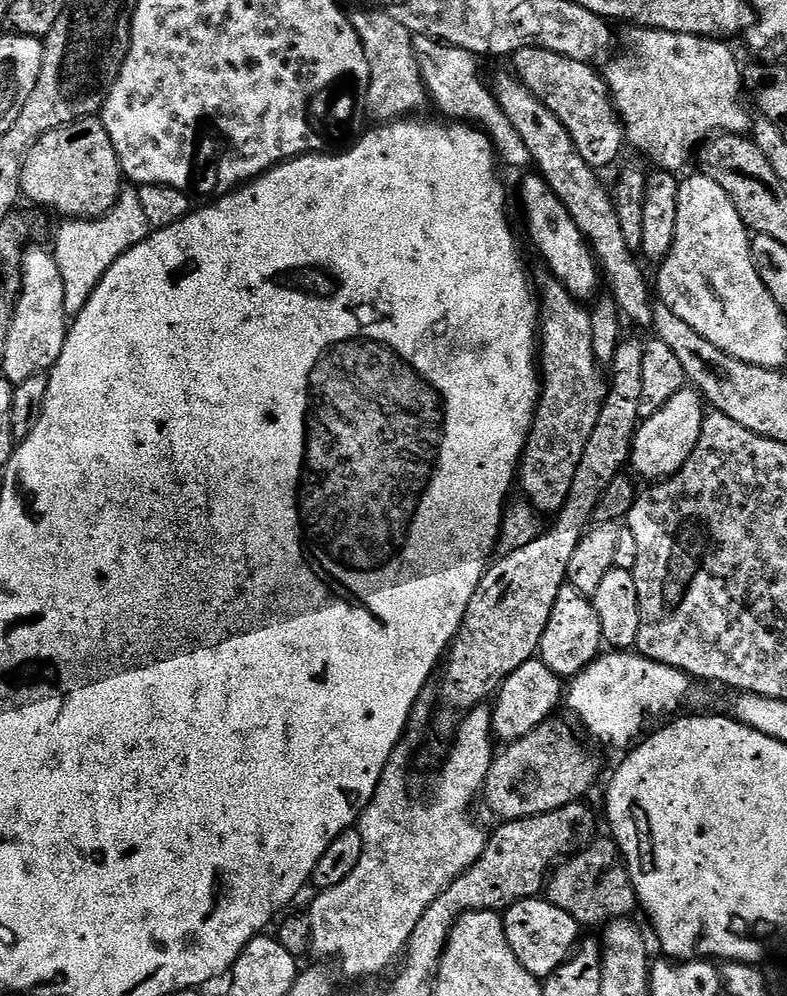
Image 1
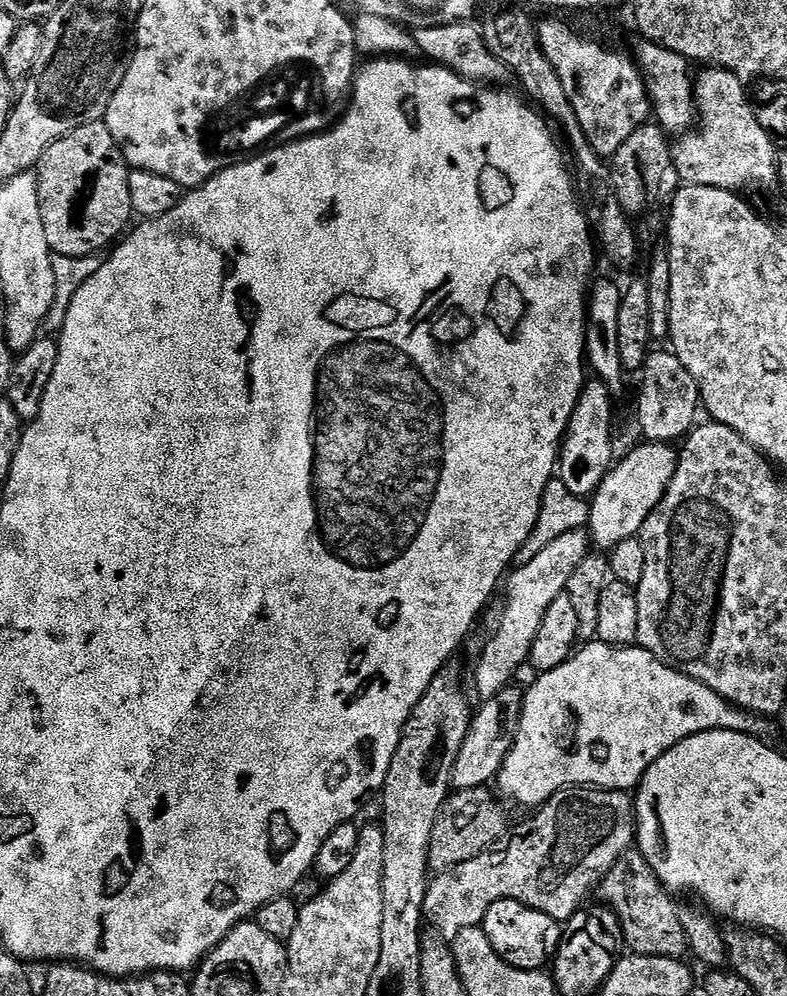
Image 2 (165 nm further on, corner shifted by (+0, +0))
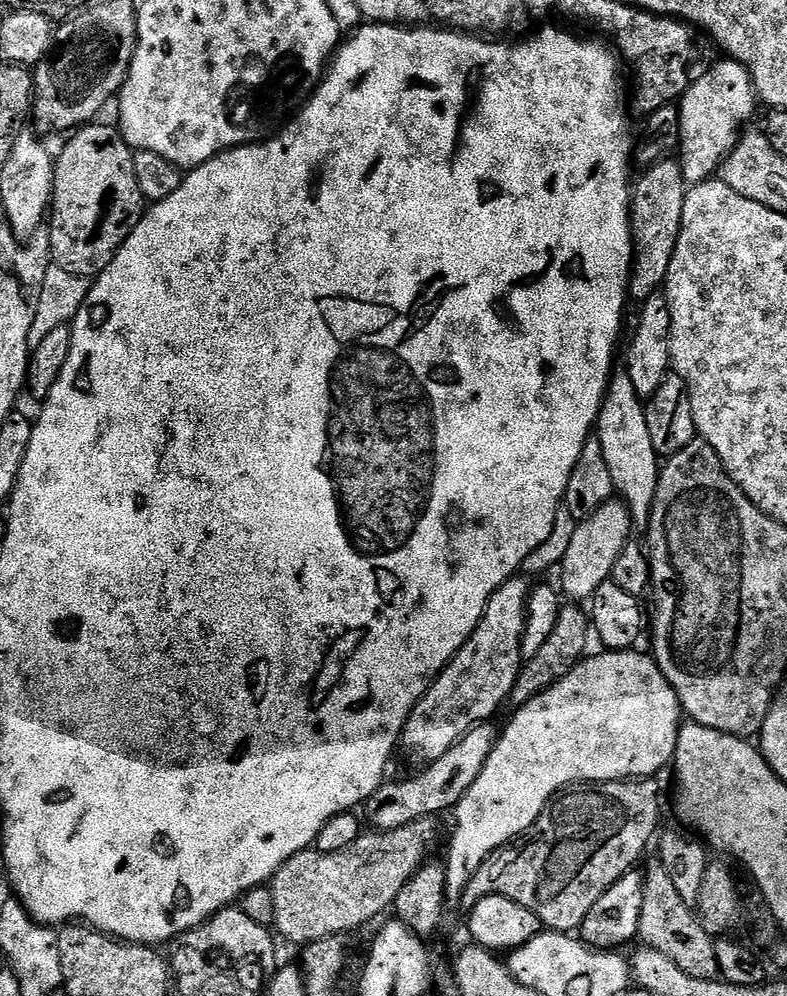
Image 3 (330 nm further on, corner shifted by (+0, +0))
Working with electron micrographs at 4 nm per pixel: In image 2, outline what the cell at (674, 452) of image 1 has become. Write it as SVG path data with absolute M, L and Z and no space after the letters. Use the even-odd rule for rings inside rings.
M656 441L640 444L613 465L595 495L591 497L588 533L597 549L611 550L616 548L618 542L637 537L646 518L664 497L664 491L673 478L679 460L675 447Z

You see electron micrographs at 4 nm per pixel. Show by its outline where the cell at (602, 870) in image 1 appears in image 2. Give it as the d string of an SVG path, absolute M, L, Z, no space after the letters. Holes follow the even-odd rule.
M629 850L624 857L607 872L598 885L598 896L605 905L618 914L624 931L624 943L629 953L637 956L683 957L689 951L687 935L678 922L678 904L672 900L667 888L654 874L639 850Z

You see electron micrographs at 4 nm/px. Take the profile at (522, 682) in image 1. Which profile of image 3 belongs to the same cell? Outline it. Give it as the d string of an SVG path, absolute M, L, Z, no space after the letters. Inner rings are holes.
M483 722L473 725L443 756L435 757L421 776L381 784L362 806L362 813L372 824L370 826L377 831L394 830L415 819L425 819L429 814L436 814L432 812L451 809L476 780L488 755L492 753L492 747L498 739L498 728L494 724Z

